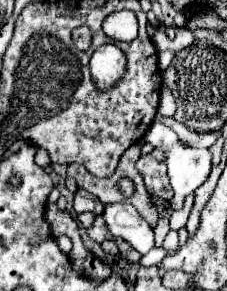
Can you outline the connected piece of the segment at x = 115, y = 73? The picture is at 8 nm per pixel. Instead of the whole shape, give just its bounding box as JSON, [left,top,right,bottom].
[90,45,126,89]

